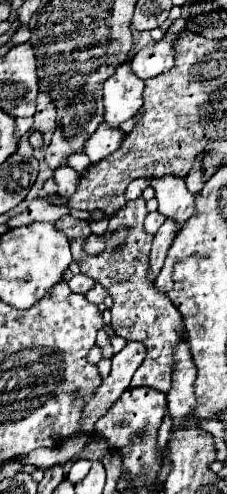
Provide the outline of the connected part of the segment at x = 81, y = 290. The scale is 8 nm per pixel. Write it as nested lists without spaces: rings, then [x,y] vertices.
[[[77,274],[77,276],[73,276],[73,278],[69,280],[71,290],[73,290],[73,292],[77,292],[77,294],[87,294],[95,284],[97,284],[97,282],[95,282],[93,278],[83,276],[83,274]]]

